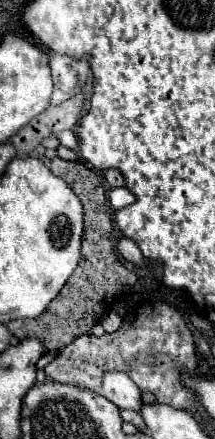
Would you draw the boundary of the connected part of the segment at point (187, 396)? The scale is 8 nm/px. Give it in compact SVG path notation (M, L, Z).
M162 302L143 304L137 311L128 313L122 325L114 334L104 334L100 338L88 334L78 336L62 354L46 366L46 376L56 382L66 382L90 390L98 390L102 384L102 374L106 370L128 372L140 390L148 390L156 396L156 402L170 404L176 408L190 408L194 404L194 394L180 382L176 372L198 370L198 358L194 354L192 332L188 330L180 312Z

